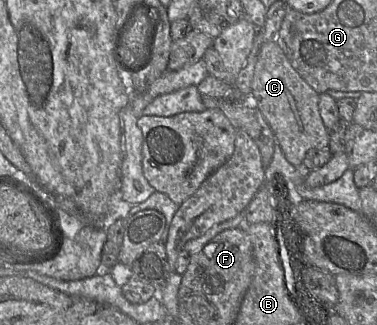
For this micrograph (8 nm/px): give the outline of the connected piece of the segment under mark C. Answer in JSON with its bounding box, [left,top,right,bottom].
[250,41,329,167]

